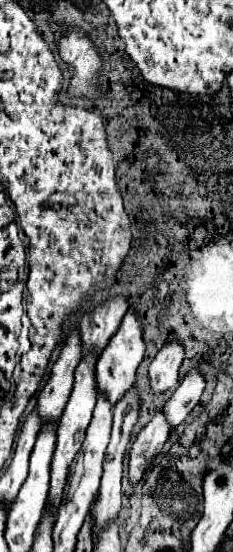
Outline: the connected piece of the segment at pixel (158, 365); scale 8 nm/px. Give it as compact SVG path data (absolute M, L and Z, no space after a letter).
M179 342L165 344L149 366L149 386L153 394L167 392L179 382L179 366L183 362L183 346Z

